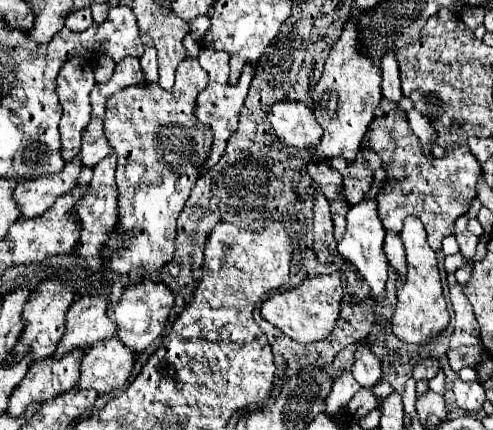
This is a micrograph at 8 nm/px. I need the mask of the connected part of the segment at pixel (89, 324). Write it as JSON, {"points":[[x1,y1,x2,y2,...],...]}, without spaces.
{"points":[[85,294,67,312,67,330,55,350,55,358,75,348,87,348,91,342,111,338,113,334,117,334,117,326,107,318,107,298,101,294]]}

